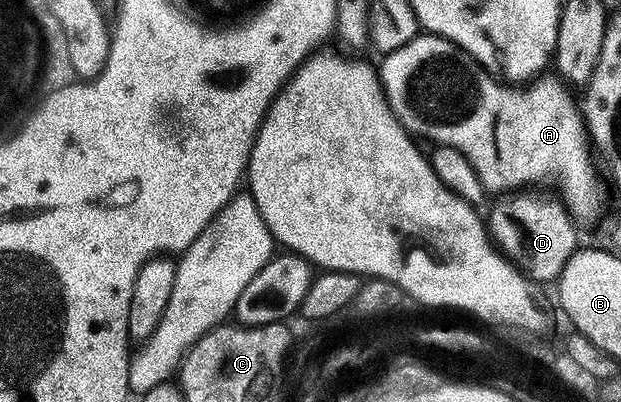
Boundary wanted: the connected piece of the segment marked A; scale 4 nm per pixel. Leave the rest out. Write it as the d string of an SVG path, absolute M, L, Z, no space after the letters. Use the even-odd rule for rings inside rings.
M430 32L420 33L412 42L405 44L405 48L397 48L392 54L386 55L382 61L383 63L378 63L377 66L379 83L383 86L383 94L391 104L391 111L394 112L395 119L412 136L418 136L420 139L422 139L421 137L432 138L432 143L457 148L457 152L464 154L469 160L469 164L473 164L473 172L477 172L483 189L488 195L497 194L495 196L507 196L512 192L522 191L524 188L542 187L542 182L556 182L559 185L559 191L557 191L558 197L566 207L568 214L571 215L576 223L591 222L598 216L603 208L603 186L605 190L605 182L601 177L600 171L597 169L596 159L593 157L593 147L587 136L587 125L583 122L580 103L578 101L574 102L571 99L570 92L572 93L572 91L558 77L552 76L552 78L547 78L548 76L539 76L522 88L515 84L504 84L495 75L488 74L460 46L454 46L449 39L440 38Z

